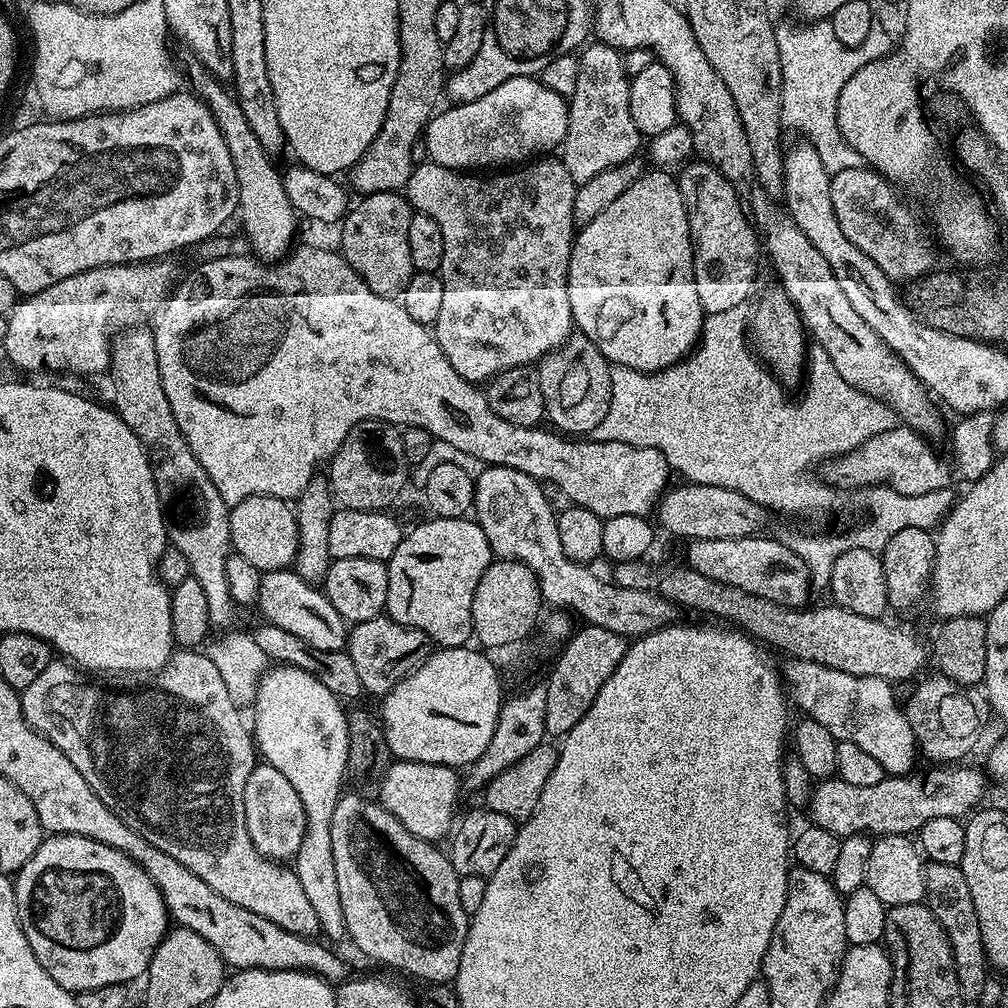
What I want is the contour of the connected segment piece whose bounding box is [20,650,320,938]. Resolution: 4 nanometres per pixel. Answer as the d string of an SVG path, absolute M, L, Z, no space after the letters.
M200 650L173 651L164 667L159 672L141 679L144 681L137 688L111 688L108 684L88 684L89 677L81 669L63 658L53 658L46 666L46 670L42 670L42 674L38 674L38 678L34 678L34 682L30 682L30 686L26 686L20 692L22 714L31 728L47 738L54 746L58 746L58 750L62 750L62 754L66 754L66 758L74 762L74 770L78 770L78 774L82 774L82 778L90 782L90 790L94 790L94 794L98 794L98 798L106 802L106 806L110 806L110 810L114 810L114 814L118 814L118 818L122 818L122 822L126 822L126 826L130 826L132 832L142 834L142 838L158 846L158 850L166 850L170 858L178 858L178 862L182 862L186 870L194 870L194 874L198 874L198 878L202 878L206 886L218 890L218 894L234 902L234 906L254 910L254 914L262 914L262 918L274 922L282 930L290 930L299 936L315 937L320 932L318 914L314 914L314 909L311 908L302 886L298 883L295 871L291 867L281 866L275 860L267 860L254 846L250 830L246 830L244 809L246 778L250 778L250 774L256 769L258 749L249 725L247 728L243 718L240 717L243 716L241 709L236 708L234 702L230 702L230 693L226 691L226 682L222 682L222 674L218 674L218 666L214 666L211 655L204 653L203 656L202 653Z

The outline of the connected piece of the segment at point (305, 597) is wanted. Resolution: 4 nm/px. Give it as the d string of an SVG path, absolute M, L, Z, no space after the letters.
M294 570L265 572L261 575L259 608L267 623L279 626L290 634L296 634L318 650L338 652L348 643L350 628L342 614L338 614L338 610L330 606L323 591L315 583L304 580Z

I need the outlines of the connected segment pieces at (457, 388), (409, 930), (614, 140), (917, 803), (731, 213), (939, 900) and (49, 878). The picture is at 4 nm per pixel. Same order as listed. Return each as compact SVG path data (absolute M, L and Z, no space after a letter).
M296 246L287 256L275 262L265 262L248 254L213 256L203 262L205 264L198 265L181 284L179 281L174 291L164 301L164 307L155 317L152 337L154 350L158 354L158 374L162 374L162 390L166 390L170 410L174 410L174 418L178 418L178 430L182 430L190 450L194 450L194 458L202 462L202 470L210 474L210 482L218 486L218 494L222 494L222 498L229 506L251 496L273 496L279 500L295 501L317 475L316 467L320 463L323 465L331 461L338 446L342 446L346 434L350 434L350 430L354 430L354 426L360 420L386 420L389 424L404 428L426 430L432 435L433 441L450 442L450 446L462 450L462 454L470 454L481 465L522 470L522 474L545 485L553 484L568 502L575 507L585 508L598 514L603 521L618 518L622 514L647 517L659 504L661 496L669 487L670 469L666 458L658 450L630 446L626 442L606 442L595 438L565 438L544 426L514 425L505 418L499 417L491 408L487 395L477 385L469 384L464 380L462 374L454 370L454 366L450 366L446 354L442 354L442 346L438 346L433 329L429 325L414 322L414 318L406 314L404 305L399 299L374 294L374 290L370 290L370 286L366 286L366 282L358 278L356 271L344 261L339 251L327 252L324 248Z
M341 795L330 822L334 874L338 874L338 894L342 898L348 940L356 944L369 961L377 960L408 976L428 980L424 982L429 985L455 981L470 923L469 913L462 910L462 902L458 898L460 877L451 860L443 851L436 849L439 847L433 841L410 834L410 830L406 830L390 810L372 800L364 796Z
M592 42L578 59L578 86L574 86L574 94L568 100L568 129L562 145L564 165L577 186L590 182L602 170L610 170L610 166L633 159L642 143L638 126L630 118L630 75L624 68L621 49Z
M932 766L929 767L932 769L925 776L885 775L884 780L876 783L875 786L850 786L850 782L839 778L821 780L813 787L812 801L809 802L807 811L812 812L811 823L815 827L830 830L830 834L841 838L857 834L871 834L876 838L916 834L919 833L921 826L930 822L930 818L950 818L951 816L964 818L981 807L980 799L984 796L985 773L981 769L980 773L976 768L960 767L964 766Z
M688 162L679 169L678 183L684 205L688 211L688 225L692 239L692 269L694 282L698 286L698 302L702 302L705 313L731 310L739 304L747 305L748 295L756 288L756 267L762 264L762 244L758 233L746 215L746 204L736 193L737 185L727 180L712 164L707 162Z
M930 862L924 870L924 894L925 903L950 942L960 993L964 995L965 1001L972 1002L984 992L990 965L982 942L982 930L978 926L978 914L974 911L974 902L970 898L970 886L966 886L966 878L959 866Z
M49 835L40 843L38 850L30 858L30 862L26 862L26 866L22 866L20 871L15 873L14 883L18 918L22 930L26 934L26 942L30 942L30 950L34 950L38 962L42 962L46 974L50 974L50 978L54 978L54 982L58 982L58 986L62 986L68 992L85 992L94 990L98 986L110 986L111 984L128 986L131 985L131 980L136 980L139 976L141 979L147 973L150 958L154 954L158 942L170 928L168 907L164 904L158 886L154 886L154 882L150 882L150 874L146 874L146 870L142 870L142 866L135 864L126 854L114 850L112 846L102 846L102 842L94 842L94 838Z

